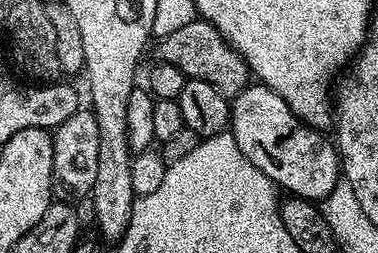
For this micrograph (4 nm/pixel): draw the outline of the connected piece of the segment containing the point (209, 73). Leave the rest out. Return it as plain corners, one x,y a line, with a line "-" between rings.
195,17
183,29
175,29
175,33
167,33
167,37
156,40
156,58
167,65
175,65
175,69
183,72
186,79
202,79
226,97
238,95
251,83
249,66
241,60
241,54
214,29
206,19

